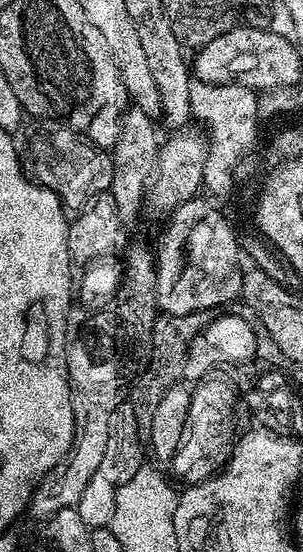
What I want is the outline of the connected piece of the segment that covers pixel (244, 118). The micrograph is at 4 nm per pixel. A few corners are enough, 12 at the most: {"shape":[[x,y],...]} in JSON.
{"shape":[[193,81],[204,122],[205,191],[233,193],[232,170],[253,149],[257,91]]}

